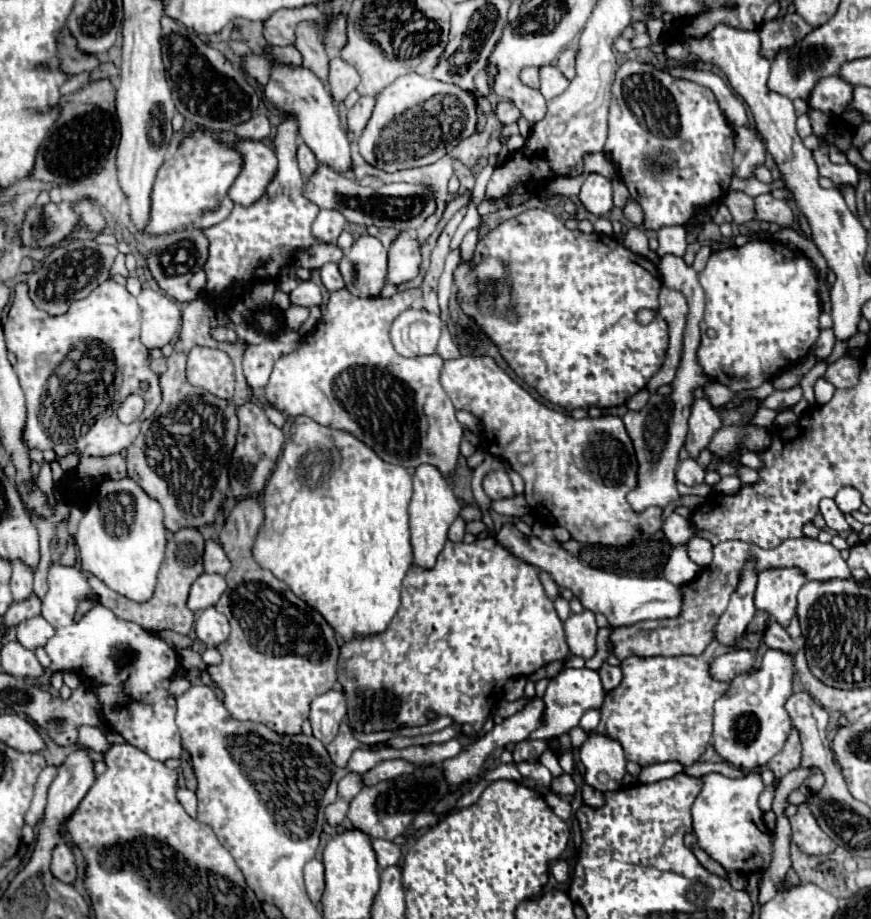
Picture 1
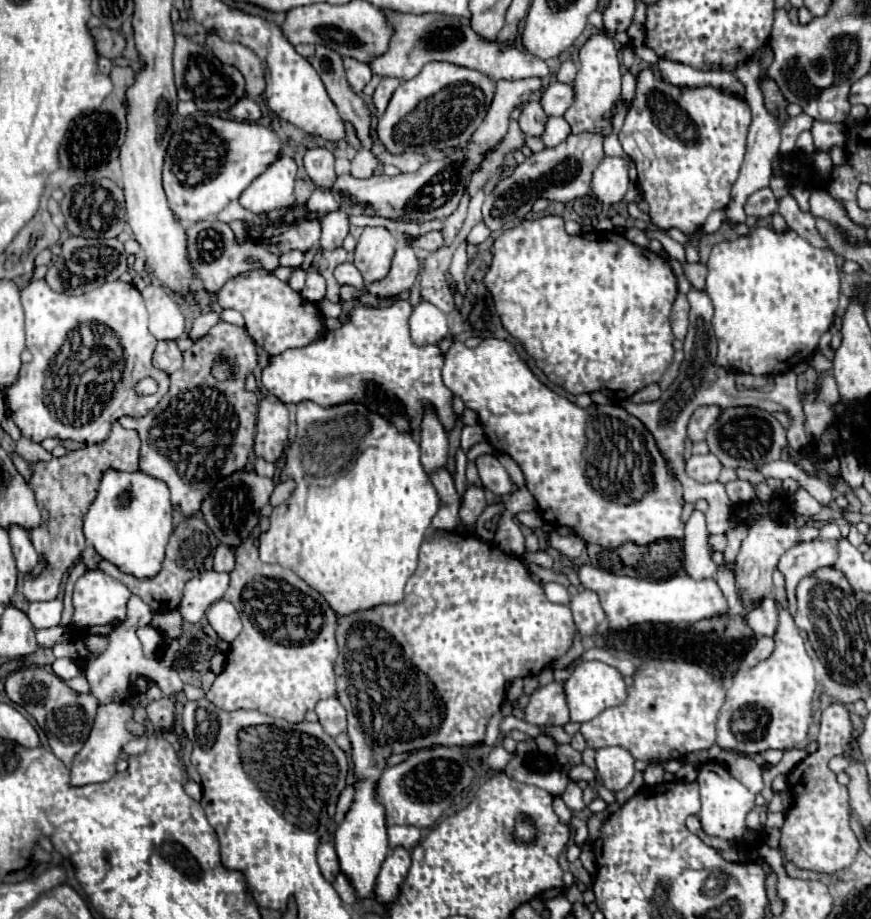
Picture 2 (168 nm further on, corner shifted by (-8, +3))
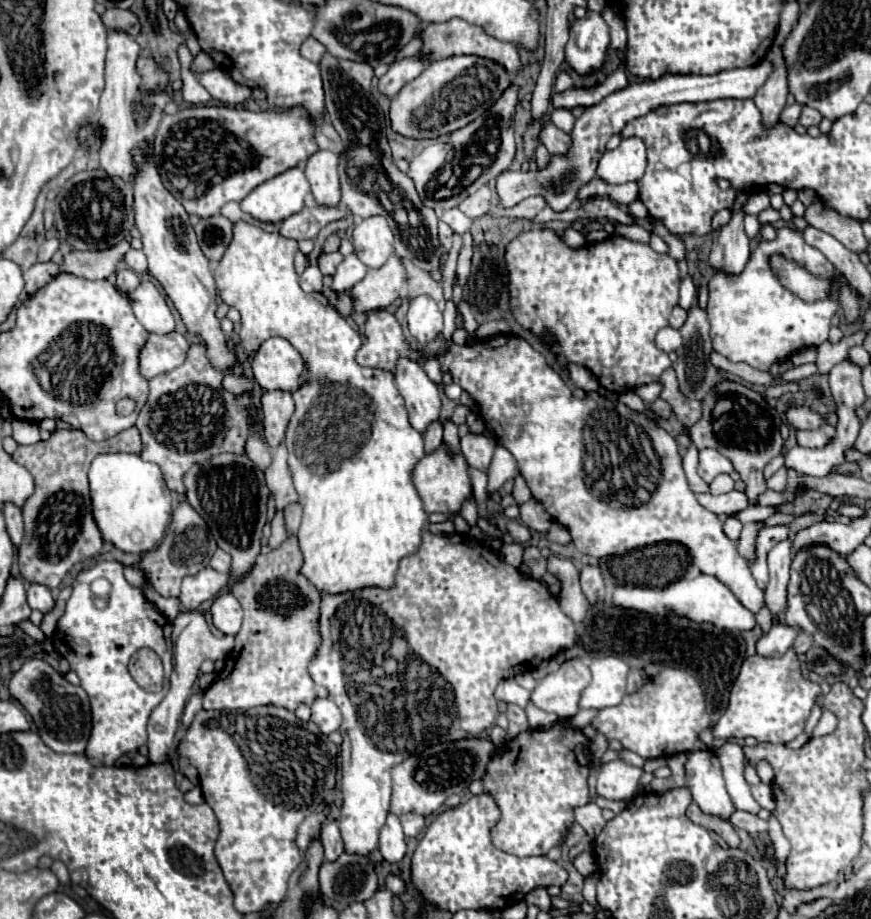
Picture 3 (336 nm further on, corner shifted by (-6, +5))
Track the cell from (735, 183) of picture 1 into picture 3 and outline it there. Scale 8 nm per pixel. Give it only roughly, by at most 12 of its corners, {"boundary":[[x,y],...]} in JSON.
{"boundary":[[803,107],[801,125],[819,125],[821,113],[813,107]]}

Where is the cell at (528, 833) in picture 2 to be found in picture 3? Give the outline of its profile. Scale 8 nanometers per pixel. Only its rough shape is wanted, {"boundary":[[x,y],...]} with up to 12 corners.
{"boundary":[[569,719],[487,763],[497,849],[547,855],[589,803],[589,739]]}

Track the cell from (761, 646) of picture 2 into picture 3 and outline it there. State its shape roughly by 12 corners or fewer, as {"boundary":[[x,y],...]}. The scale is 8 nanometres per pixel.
{"boundary":[[787,623],[775,625],[757,643],[763,657],[785,655],[801,633]]}

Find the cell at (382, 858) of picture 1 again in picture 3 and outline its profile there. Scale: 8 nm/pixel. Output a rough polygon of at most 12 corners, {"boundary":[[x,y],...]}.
{"boundary":[[415,813],[401,817],[405,835],[415,837],[425,827],[425,817]]}

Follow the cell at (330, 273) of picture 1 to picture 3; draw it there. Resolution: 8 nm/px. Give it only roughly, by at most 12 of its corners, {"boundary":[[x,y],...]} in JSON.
{"boundary":[[355,253],[343,259],[331,289],[349,293],[367,275]]}

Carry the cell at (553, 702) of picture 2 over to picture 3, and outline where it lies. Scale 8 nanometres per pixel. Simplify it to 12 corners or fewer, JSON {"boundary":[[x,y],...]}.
{"boundary":[[569,659],[537,683],[531,701],[573,717],[591,683],[589,667]]}

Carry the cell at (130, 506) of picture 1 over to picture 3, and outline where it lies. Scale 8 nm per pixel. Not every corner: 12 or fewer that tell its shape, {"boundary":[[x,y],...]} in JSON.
{"boundary":[[97,455],[93,517],[107,543],[145,553],[171,521],[161,469]]}

